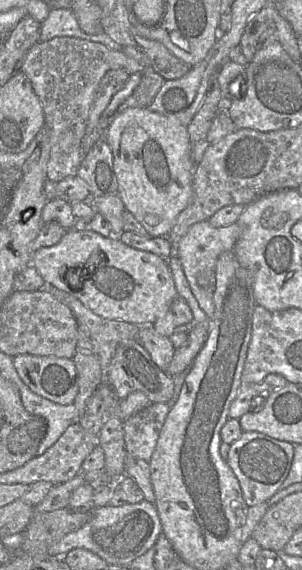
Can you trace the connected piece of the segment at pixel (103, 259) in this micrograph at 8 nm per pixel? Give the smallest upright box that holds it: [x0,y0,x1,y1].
[31,230,178,326]

